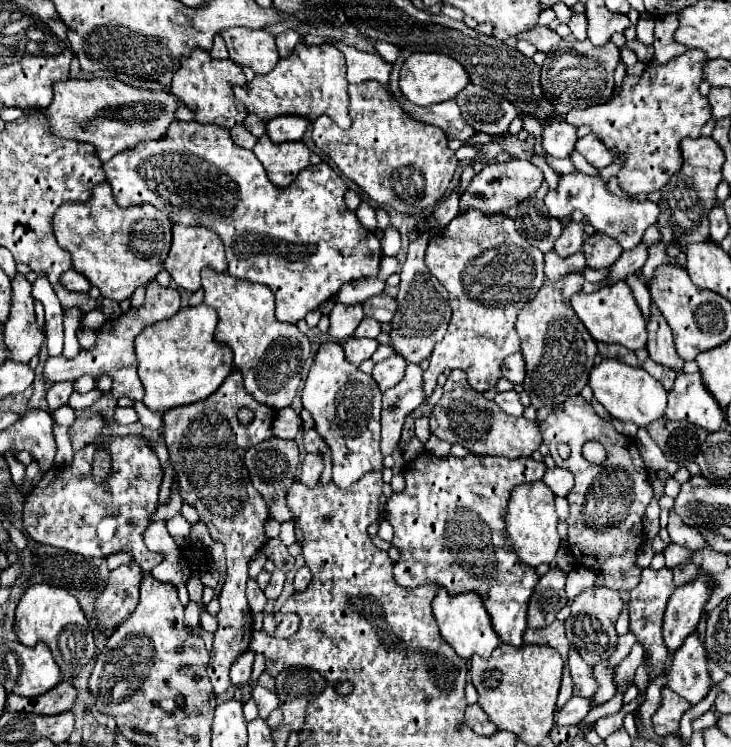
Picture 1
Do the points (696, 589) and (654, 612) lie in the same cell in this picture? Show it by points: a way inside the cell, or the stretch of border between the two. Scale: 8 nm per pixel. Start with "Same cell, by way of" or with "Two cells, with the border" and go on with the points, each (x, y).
Two cells, with the border (672, 655), (664, 641), (662, 625), (668, 601), (677, 586)

